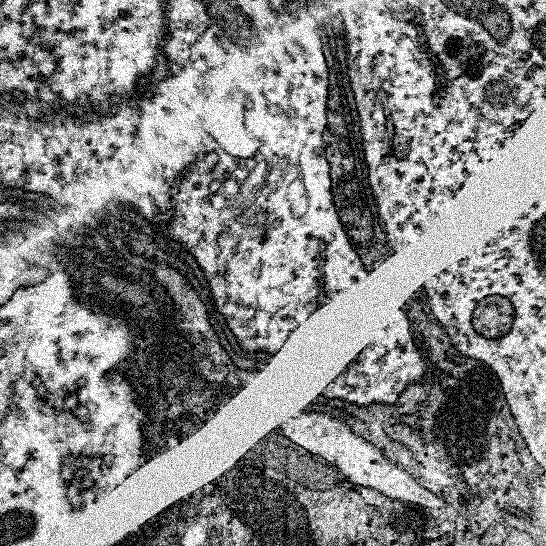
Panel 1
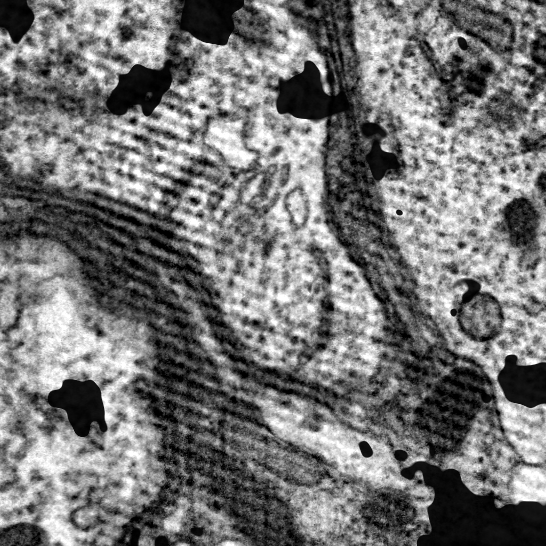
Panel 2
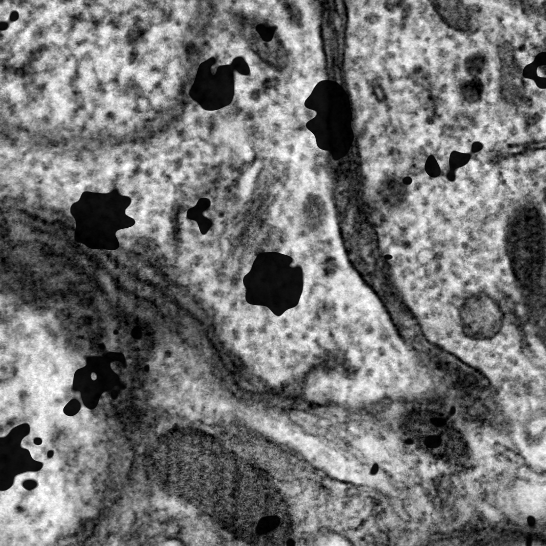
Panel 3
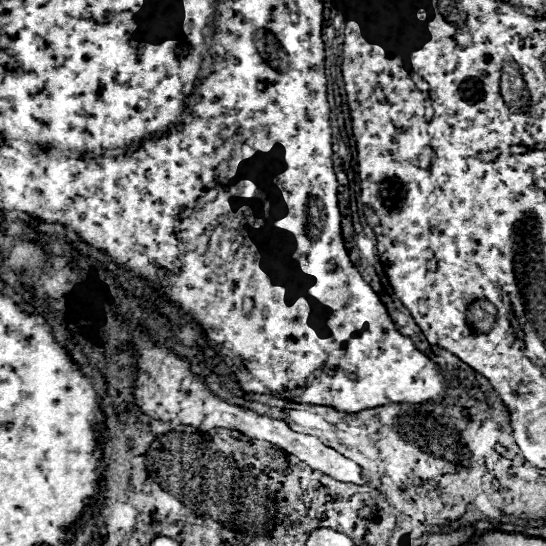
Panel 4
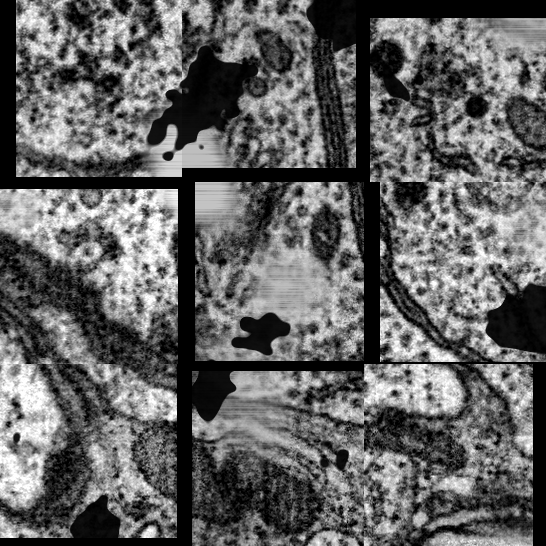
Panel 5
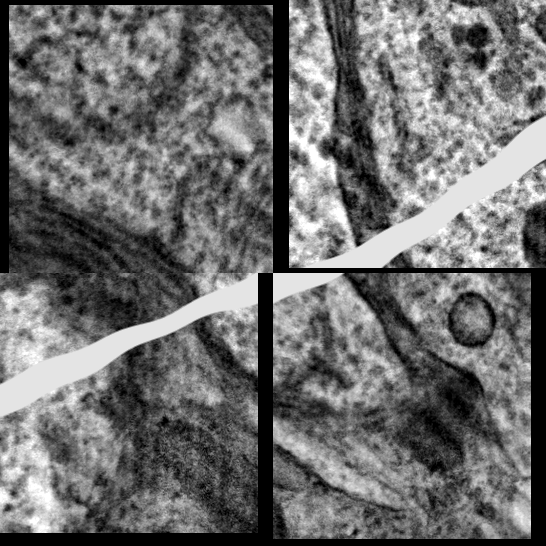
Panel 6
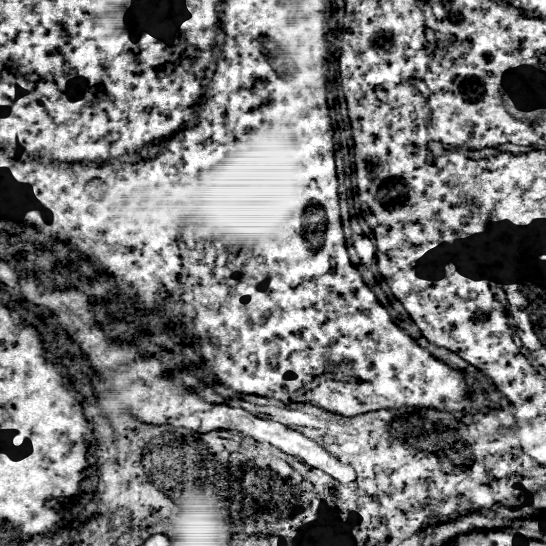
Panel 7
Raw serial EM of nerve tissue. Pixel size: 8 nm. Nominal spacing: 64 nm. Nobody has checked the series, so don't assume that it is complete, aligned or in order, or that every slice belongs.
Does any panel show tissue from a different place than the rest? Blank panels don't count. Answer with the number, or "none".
none

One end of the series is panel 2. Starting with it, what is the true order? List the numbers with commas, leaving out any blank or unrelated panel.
2, 1, 6, 3, 4, 7, 5

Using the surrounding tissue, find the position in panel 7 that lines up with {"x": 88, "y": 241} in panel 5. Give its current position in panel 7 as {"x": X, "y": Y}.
{"x": 93, "y": 235}

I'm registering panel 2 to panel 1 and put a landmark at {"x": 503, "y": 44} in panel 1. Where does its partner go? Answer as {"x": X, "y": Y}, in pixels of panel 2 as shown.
{"x": 505, "y": 59}

